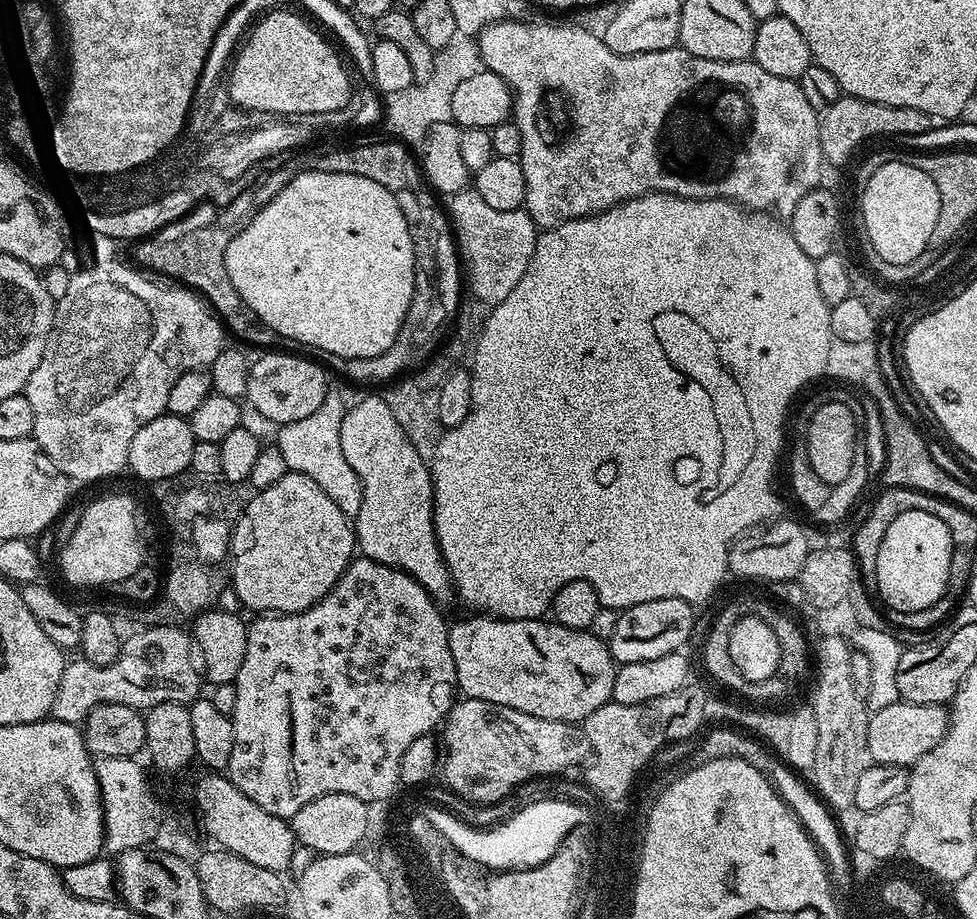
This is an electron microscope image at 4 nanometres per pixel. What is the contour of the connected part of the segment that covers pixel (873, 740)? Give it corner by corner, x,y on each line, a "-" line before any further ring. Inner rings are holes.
898,703
894,706
875,709
868,717
866,746
869,748
869,761
873,764
894,764
911,766
917,764
942,738
948,729
950,712
945,705
918,706

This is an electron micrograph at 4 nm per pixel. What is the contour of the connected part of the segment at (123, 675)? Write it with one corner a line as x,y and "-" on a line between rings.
170,625
141,627
121,643
118,658
106,666
94,666
83,658
69,659
58,682
58,694
54,694
51,719
80,726
97,704
117,703
139,710
162,702
191,704
201,695
200,683
205,683
206,673
195,635
183,630

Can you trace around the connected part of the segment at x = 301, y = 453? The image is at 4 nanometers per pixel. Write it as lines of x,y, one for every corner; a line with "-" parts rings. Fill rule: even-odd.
336,390
329,391
328,397
309,414
307,418
298,418
298,422
290,422
279,429
280,432
274,440
274,446
282,452
282,458
286,458
286,466
290,472
306,474
306,478
314,478
322,490
336,505
342,514
349,518
355,518
358,514
358,506
362,506
362,482
358,482
358,474
354,474
354,466
346,462
342,454
342,442
340,431
342,430
342,418
346,411
346,403

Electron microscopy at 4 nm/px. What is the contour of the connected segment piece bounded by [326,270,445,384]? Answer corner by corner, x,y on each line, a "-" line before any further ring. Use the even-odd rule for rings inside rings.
421,270
417,271
416,289
412,295
404,325
398,330
398,334
394,338
394,346
390,346
390,350
386,350
382,355
374,358
344,360
340,356
328,356
327,367
333,373
336,371
338,375
360,384
380,384
382,382
386,384
419,369
421,365
432,359
441,347
440,336
445,329
440,324
440,316
444,316
444,308
440,308
440,300
436,300
436,288
432,288
431,280
436,280
436,276
428,276

